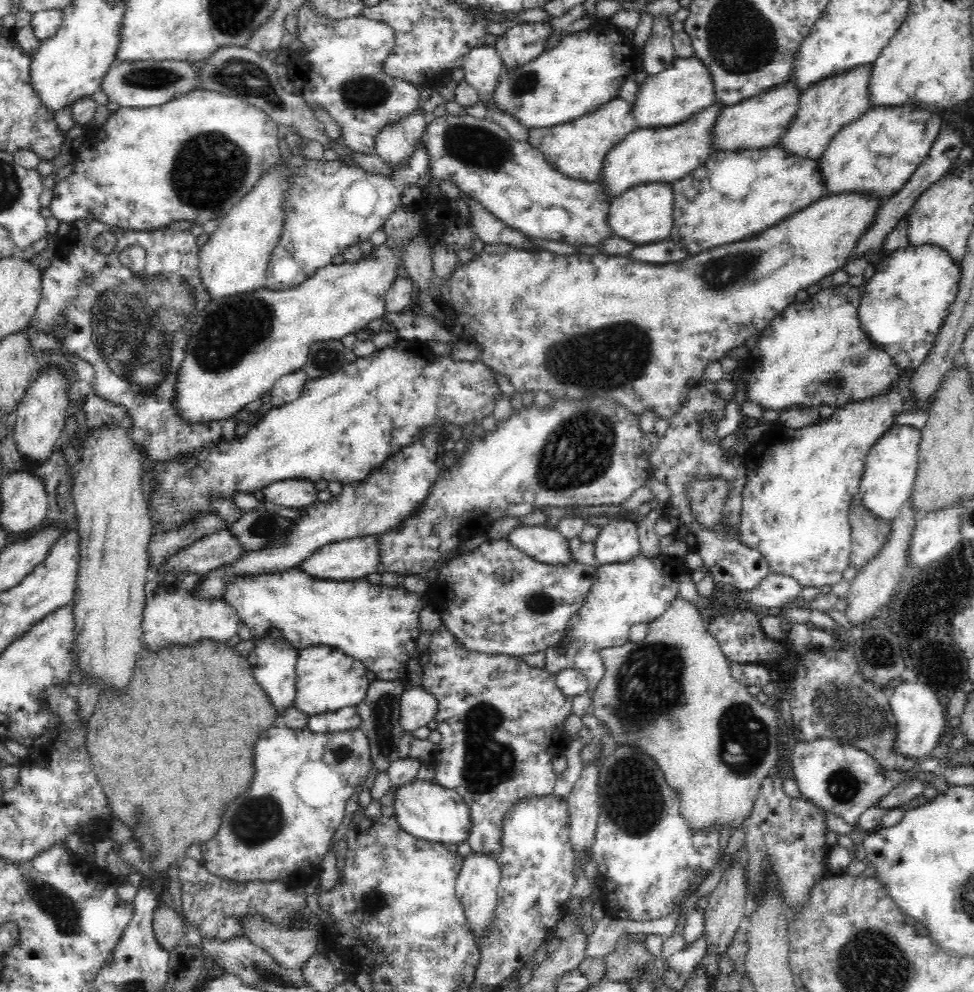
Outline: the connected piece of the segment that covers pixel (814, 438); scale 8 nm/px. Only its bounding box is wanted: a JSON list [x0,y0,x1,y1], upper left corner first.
[686,368,937,588]

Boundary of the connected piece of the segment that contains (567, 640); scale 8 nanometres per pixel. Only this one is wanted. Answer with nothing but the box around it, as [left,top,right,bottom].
[545,552,686,694]

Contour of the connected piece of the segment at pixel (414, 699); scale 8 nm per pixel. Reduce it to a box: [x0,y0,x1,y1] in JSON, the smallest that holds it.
[400,687,438,732]

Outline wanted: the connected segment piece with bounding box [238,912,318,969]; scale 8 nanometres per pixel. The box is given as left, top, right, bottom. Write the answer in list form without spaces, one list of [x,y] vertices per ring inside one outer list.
[[[259,912],[238,921],[242,936],[269,952],[284,968],[302,969],[316,951],[318,931],[312,925],[308,925],[305,929],[279,928]]]

